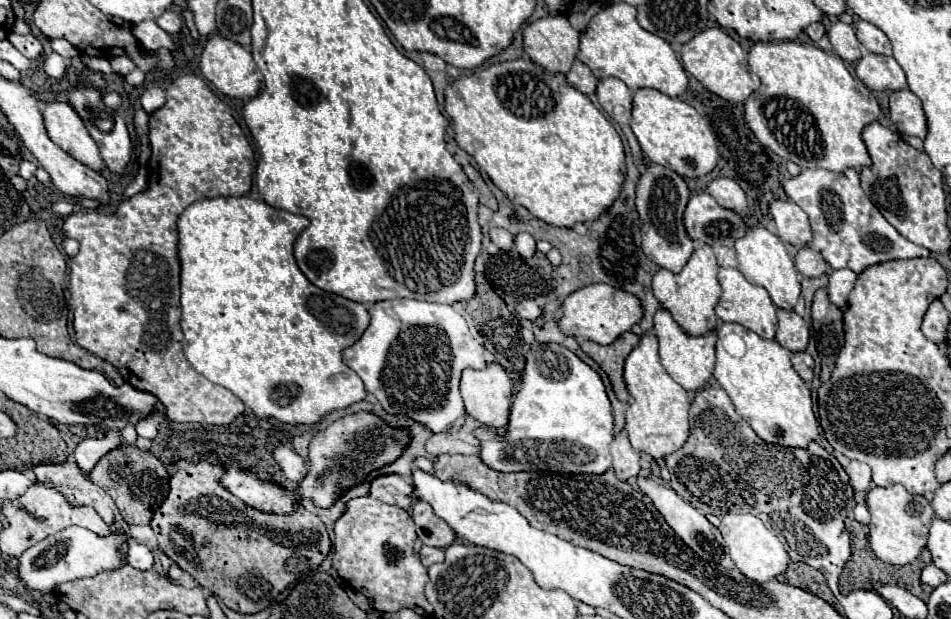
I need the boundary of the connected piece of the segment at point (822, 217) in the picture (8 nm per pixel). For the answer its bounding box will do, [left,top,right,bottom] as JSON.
[783,168,931,274]

